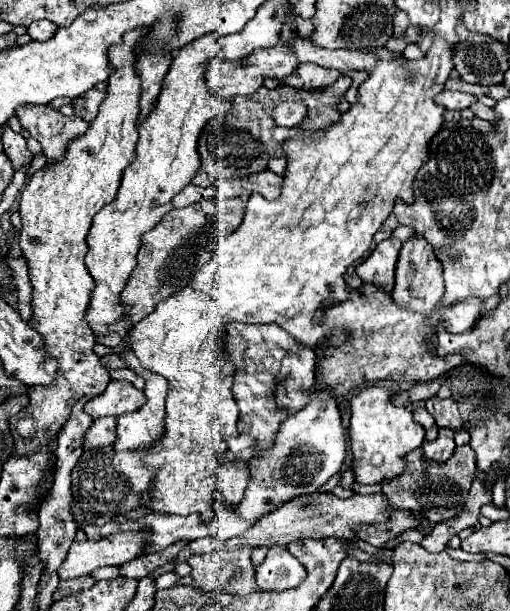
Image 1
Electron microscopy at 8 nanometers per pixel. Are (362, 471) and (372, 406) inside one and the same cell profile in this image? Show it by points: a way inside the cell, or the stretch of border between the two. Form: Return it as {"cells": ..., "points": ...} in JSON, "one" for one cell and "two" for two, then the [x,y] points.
{"cells":"one","points":[[371,439]]}

